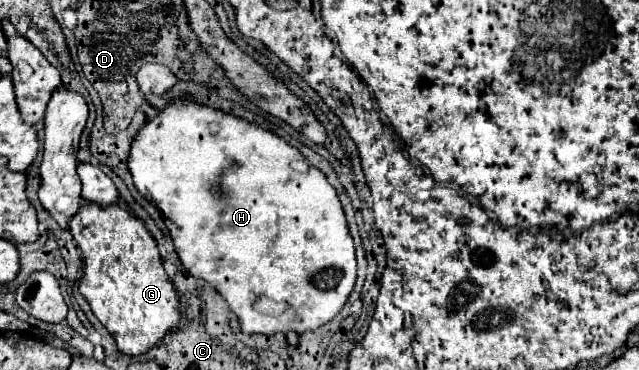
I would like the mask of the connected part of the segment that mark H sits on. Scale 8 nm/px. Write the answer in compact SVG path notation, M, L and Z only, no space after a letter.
M185 98L185 100L173 102L169 108L159 112L155 120L149 120L139 130L139 134L133 140L127 166L131 170L131 176L133 176L133 182L135 182L137 190L161 210L185 270L191 276L209 282L225 298L229 308L235 312L243 334L249 334L249 336L255 336L255 334L273 336L277 332L281 332L281 334L287 334L287 332L303 334L307 330L317 330L319 326L331 322L341 312L341 308L345 306L345 302L347 302L347 298L349 298L349 294L355 286L355 276L357 274L355 274L353 238L349 234L341 202L335 194L335 188L327 182L325 174L319 172L315 166L311 166L299 150L291 148L285 140L281 140L273 132L267 132L267 130L263 130L255 124L249 124L249 122L241 120L241 118L223 114L219 110L201 106L201 104L191 102L189 98Z

